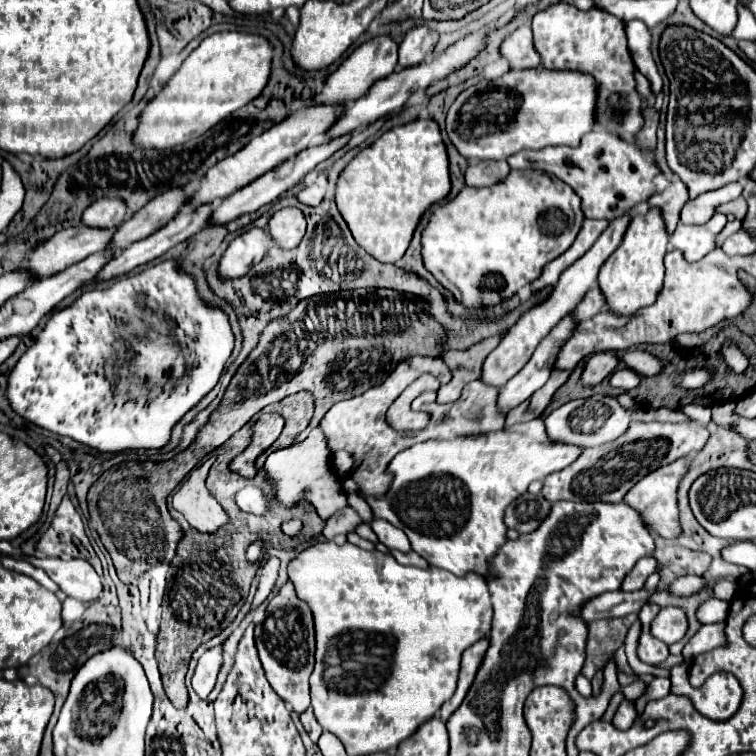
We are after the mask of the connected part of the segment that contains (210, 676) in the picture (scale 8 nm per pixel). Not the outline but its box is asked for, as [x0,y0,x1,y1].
[191,646,221,698]

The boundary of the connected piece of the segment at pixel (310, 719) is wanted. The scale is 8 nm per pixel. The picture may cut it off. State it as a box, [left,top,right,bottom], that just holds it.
[301,708,323,742]

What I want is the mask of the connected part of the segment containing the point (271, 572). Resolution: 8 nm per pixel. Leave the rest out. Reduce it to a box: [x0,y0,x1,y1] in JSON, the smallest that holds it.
[253,556,279,608]

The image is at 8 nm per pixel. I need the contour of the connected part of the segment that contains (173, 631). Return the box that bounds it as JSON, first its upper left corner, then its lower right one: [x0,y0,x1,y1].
[159,502,257,698]

